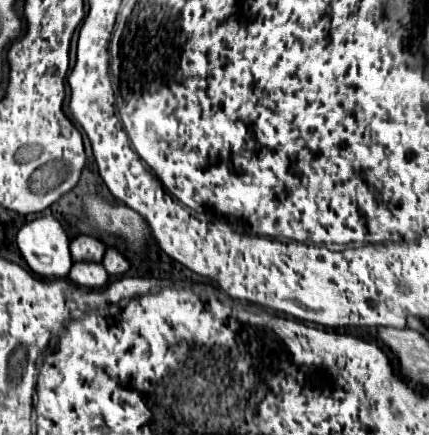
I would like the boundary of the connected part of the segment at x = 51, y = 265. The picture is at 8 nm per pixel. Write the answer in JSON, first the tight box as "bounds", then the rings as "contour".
{"bounds":[17,215,73,277],"contour":[[[51,215],[25,223],[17,233],[17,245],[27,265],[41,277],[67,277],[73,265],[69,235],[61,221]]]}

